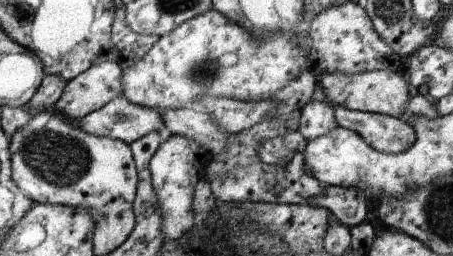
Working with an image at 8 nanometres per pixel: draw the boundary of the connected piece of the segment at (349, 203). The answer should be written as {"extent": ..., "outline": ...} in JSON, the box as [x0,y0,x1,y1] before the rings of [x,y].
{"extent":[310,186,368,228],"outline":[[[325,186],[324,193],[310,200],[310,203],[327,208],[335,217],[335,221],[350,228],[362,223],[368,208],[363,194],[336,186]]]}

